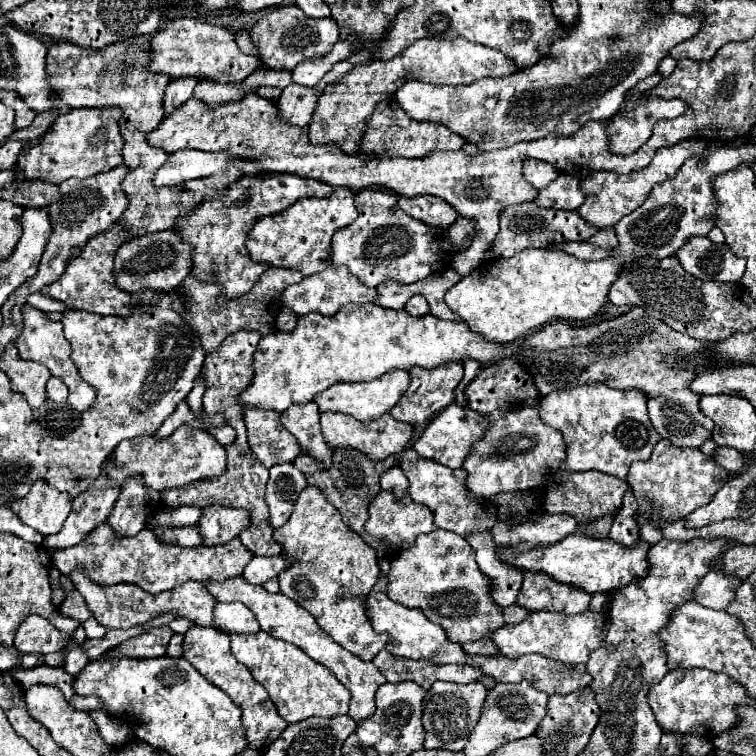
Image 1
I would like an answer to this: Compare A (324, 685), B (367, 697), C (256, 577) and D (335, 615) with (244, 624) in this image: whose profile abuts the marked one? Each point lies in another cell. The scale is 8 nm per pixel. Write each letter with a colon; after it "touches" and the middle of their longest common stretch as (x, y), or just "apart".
A: touches (245, 633)
B: touches (247, 607)
C: apart
D: apart

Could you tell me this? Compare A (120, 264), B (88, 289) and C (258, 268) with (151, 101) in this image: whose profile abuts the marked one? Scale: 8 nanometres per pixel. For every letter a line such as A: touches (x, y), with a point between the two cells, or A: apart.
A: touches (151, 232)
B: touches (125, 228)
C: touches (204, 199)

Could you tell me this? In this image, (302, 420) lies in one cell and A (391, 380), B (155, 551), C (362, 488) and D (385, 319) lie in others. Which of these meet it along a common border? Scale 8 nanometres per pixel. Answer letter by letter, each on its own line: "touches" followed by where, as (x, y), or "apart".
A: touches (317, 405)
B: apart
C: touches (320, 461)
D: touches (297, 404)

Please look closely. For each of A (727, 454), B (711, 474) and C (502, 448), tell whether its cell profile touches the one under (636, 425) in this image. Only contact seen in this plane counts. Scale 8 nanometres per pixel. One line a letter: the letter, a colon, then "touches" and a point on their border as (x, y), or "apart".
A: apart
B: touches (642, 460)
C: touches (555, 429)

